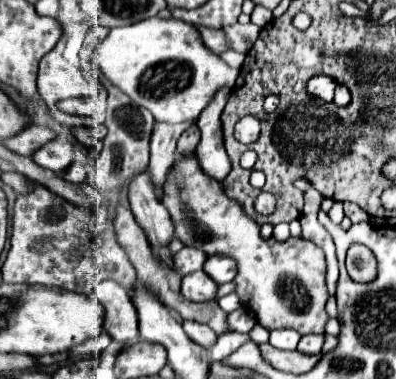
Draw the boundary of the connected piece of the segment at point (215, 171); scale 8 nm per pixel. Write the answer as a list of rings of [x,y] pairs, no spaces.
[[[222,87],[217,91],[207,106],[207,111],[203,111],[197,123],[201,131],[201,139],[195,149],[199,169],[217,181],[223,181],[231,171],[231,161],[225,149],[221,122],[221,114],[231,91],[228,87]]]

